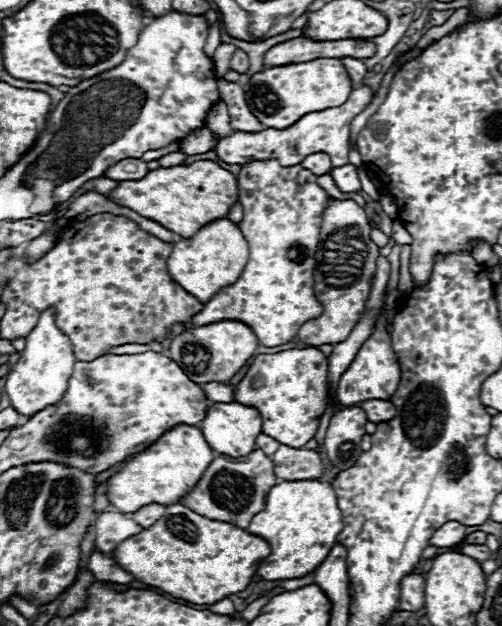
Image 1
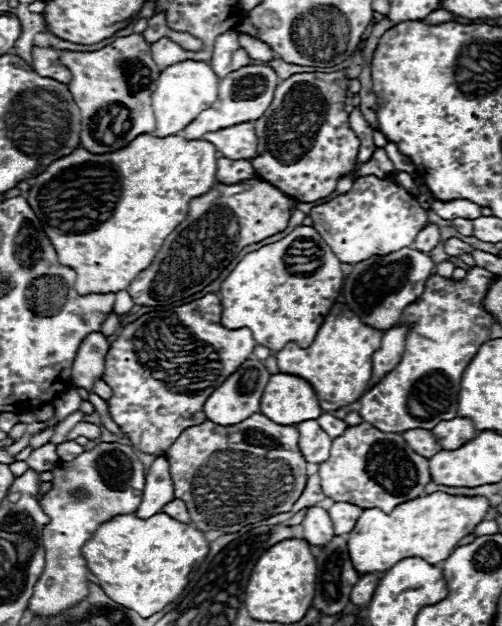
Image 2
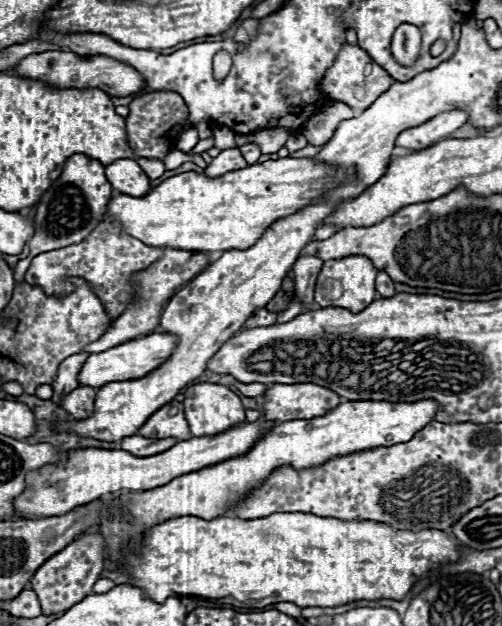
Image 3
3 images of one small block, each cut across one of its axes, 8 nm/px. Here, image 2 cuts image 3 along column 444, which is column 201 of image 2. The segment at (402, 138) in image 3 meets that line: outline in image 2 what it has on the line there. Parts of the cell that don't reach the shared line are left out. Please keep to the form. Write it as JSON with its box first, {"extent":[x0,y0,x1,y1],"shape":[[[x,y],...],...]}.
{"extent":[182,64,280,140],"shape":[[[264,64],[242,66],[234,72],[230,72],[228,76],[224,76],[220,80],[216,102],[208,110],[200,112],[200,116],[192,124],[188,124],[188,128],[182,130],[182,136],[186,140],[200,140],[204,136],[204,132],[214,132],[216,128],[228,128],[228,124],[240,124],[244,120],[258,120],[270,106],[278,84],[280,84],[278,74]]]}

